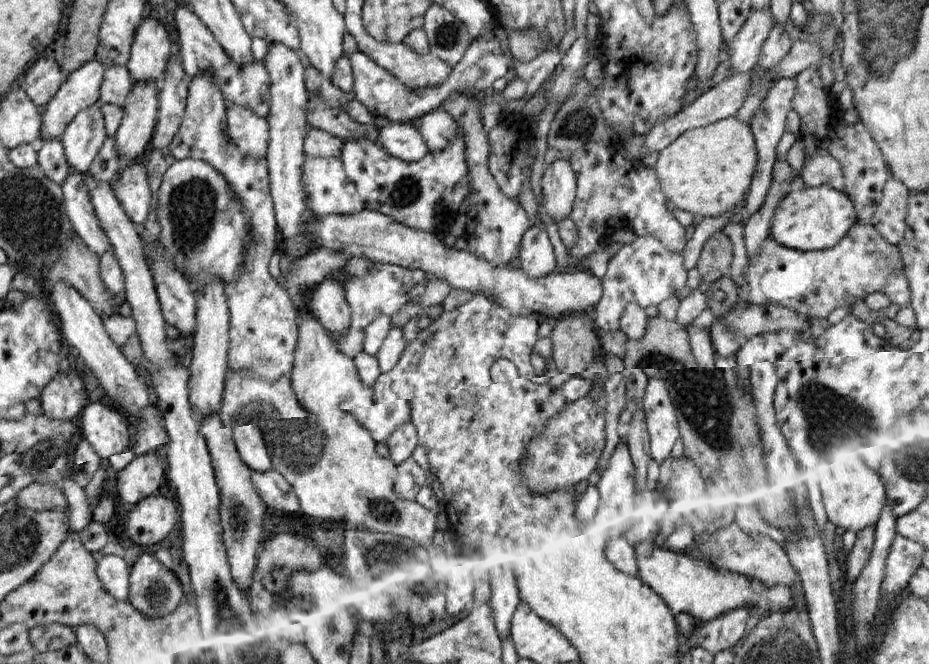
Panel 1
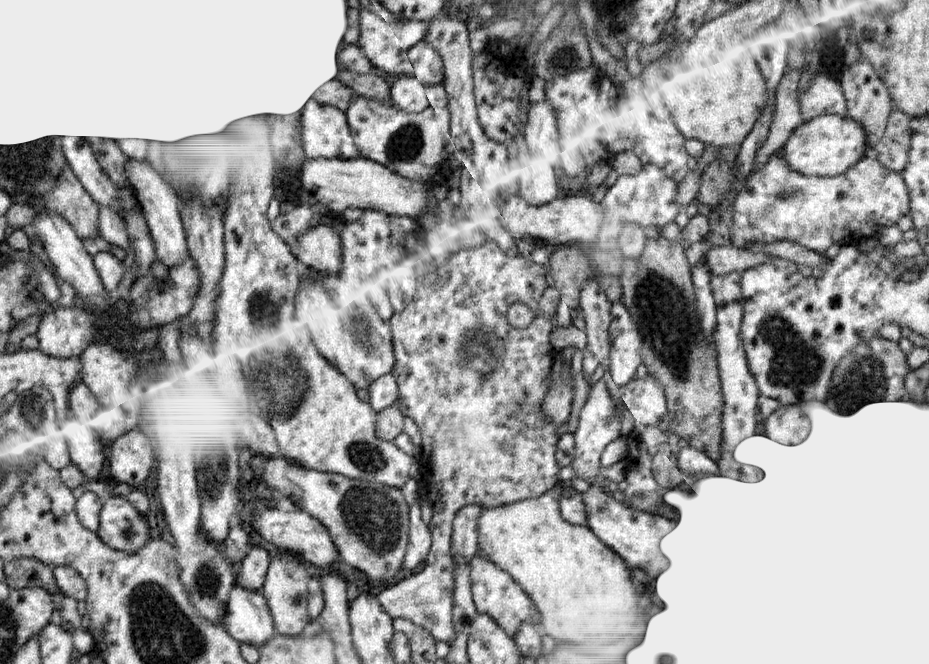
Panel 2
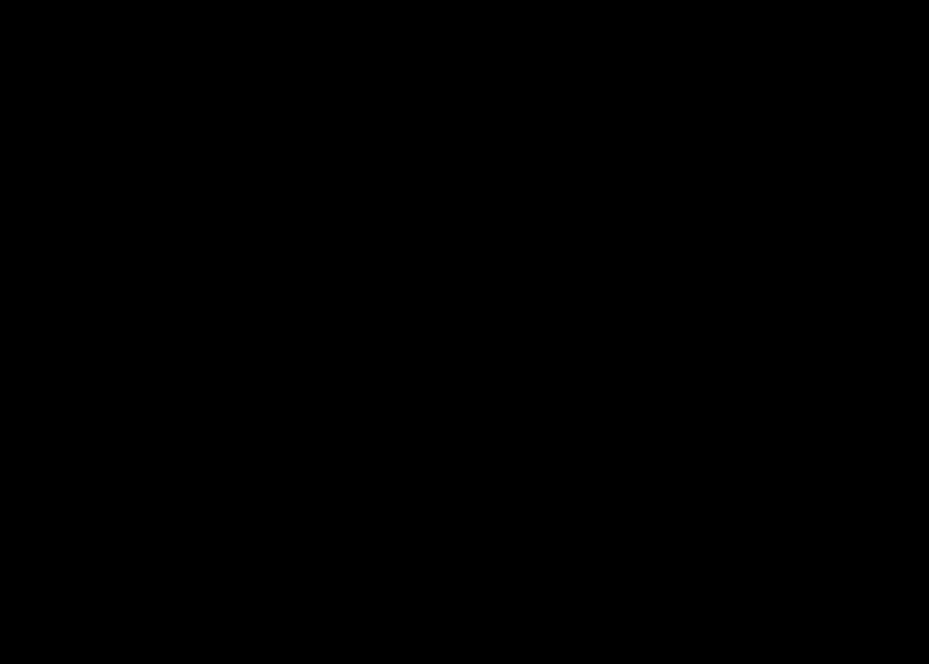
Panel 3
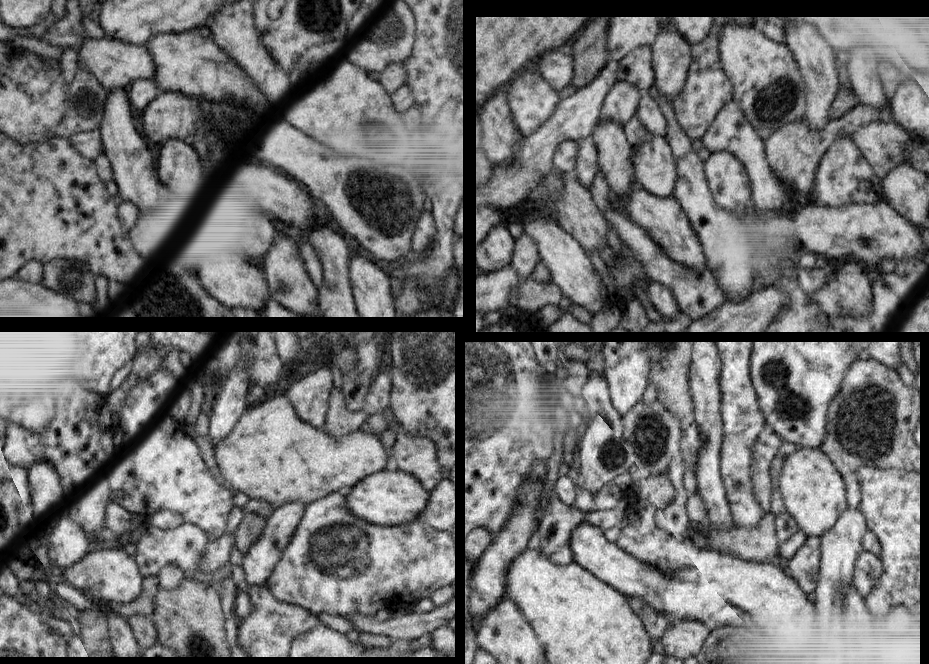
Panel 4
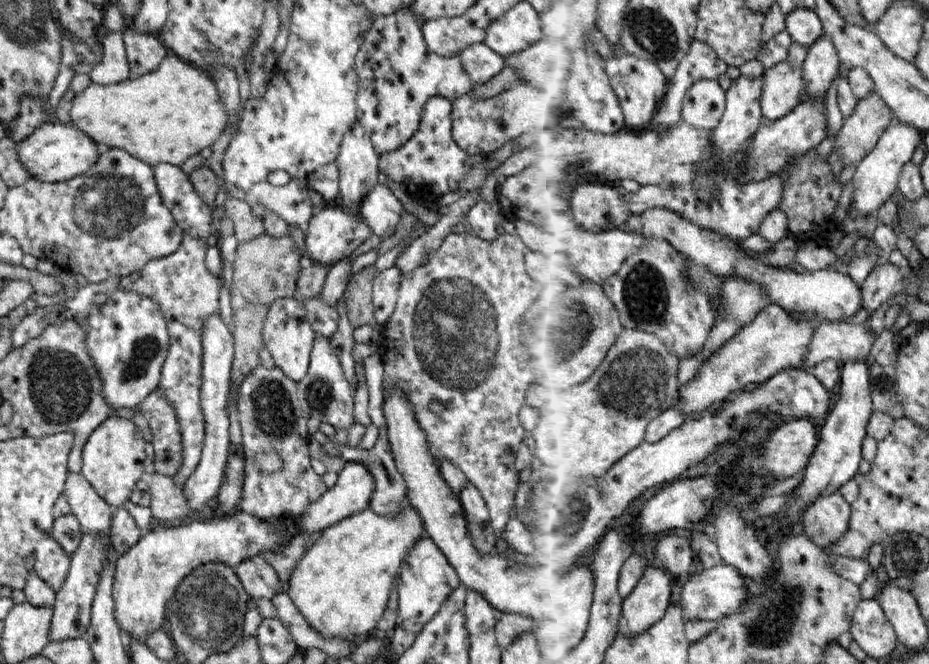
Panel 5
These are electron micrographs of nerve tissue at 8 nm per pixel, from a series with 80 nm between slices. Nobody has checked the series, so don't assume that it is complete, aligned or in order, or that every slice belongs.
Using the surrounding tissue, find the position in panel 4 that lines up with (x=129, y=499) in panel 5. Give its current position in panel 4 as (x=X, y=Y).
(x=798, y=536)

